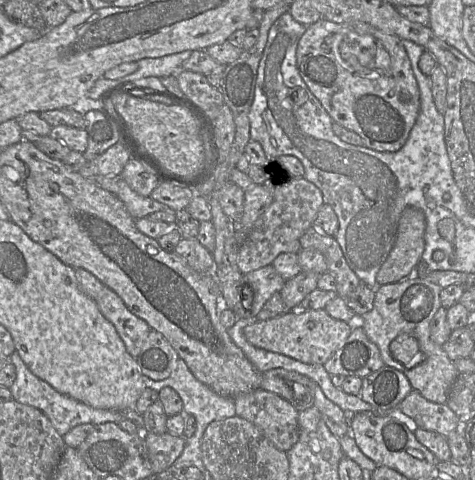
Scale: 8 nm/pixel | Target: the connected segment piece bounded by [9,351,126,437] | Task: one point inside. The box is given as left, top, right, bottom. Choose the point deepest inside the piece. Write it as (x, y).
(64, 412)

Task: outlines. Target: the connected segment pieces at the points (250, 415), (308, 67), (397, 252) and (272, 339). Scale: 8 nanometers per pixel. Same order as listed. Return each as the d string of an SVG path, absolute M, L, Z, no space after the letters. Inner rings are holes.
M259 388L234 401L236 415L253 423L277 449L287 452L299 440L299 412L284 398Z
M321 18L307 27L296 57L302 79L333 122L358 134L369 149L397 152L404 146L419 115L420 92L401 39L364 22L334 23ZM351 32L372 36L377 47L385 48L390 55L389 68L374 68L372 77L358 76L340 54L341 43Z
M407 207L399 220L395 244L379 269L379 285L402 281L417 272L425 248L426 220L422 210Z
M324 309L291 310L264 321L254 321L245 326L246 340L258 348L280 353L306 364L324 365L350 335L349 323L332 318Z

